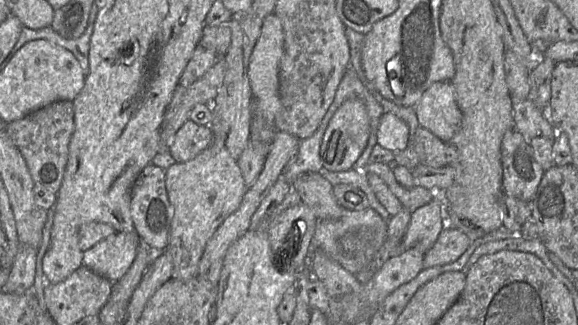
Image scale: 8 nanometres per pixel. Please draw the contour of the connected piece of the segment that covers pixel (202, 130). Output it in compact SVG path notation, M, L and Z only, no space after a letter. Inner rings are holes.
M188 119L175 133L169 150L176 162L187 162L208 148L213 142L210 126Z

